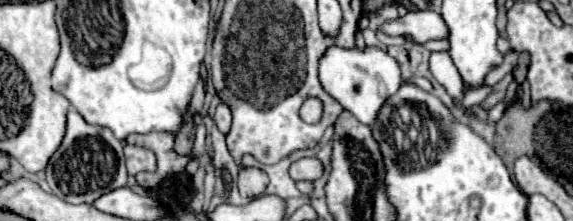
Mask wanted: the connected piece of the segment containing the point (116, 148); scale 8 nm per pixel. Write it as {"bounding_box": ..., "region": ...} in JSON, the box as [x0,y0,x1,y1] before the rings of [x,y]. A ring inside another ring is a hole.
{"bounding_box":[46,107,128,205],"region":[[[70,107],[66,135],[58,151],[48,161],[46,181],[52,193],[62,201],[68,201],[72,205],[94,203],[100,195],[120,189],[128,181],[122,141],[118,141],[110,129],[86,123],[82,115]]]}

